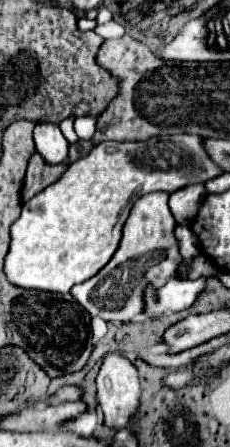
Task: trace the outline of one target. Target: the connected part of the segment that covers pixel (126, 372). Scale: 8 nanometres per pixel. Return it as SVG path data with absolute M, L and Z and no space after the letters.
M120 351L104 357L96 377L98 403L104 411L104 423L116 431L130 427L130 417L140 403L138 369Z

